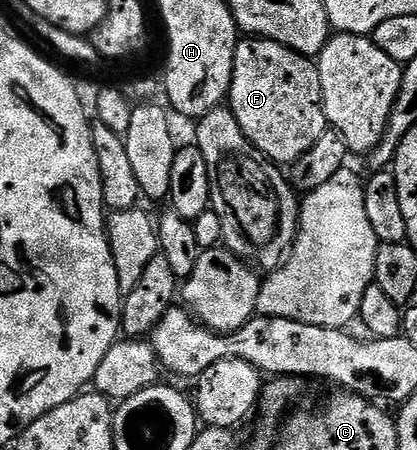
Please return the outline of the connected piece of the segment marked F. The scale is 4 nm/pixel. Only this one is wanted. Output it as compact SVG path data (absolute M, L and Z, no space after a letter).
M258 38L240 39L239 44L235 47L235 65L233 66L233 78L231 79L229 107L231 113L237 118L237 122L241 122L241 130L245 130L245 134L249 138L251 145L257 150L261 150L270 160L274 160L280 166L294 164L296 160L301 158L301 154L305 154L317 142L317 138L321 138L321 134L328 131L329 128L327 119L323 113L323 95L321 94L321 78L319 77L318 63L314 59L303 56L299 52L289 50L272 40L261 40Z

